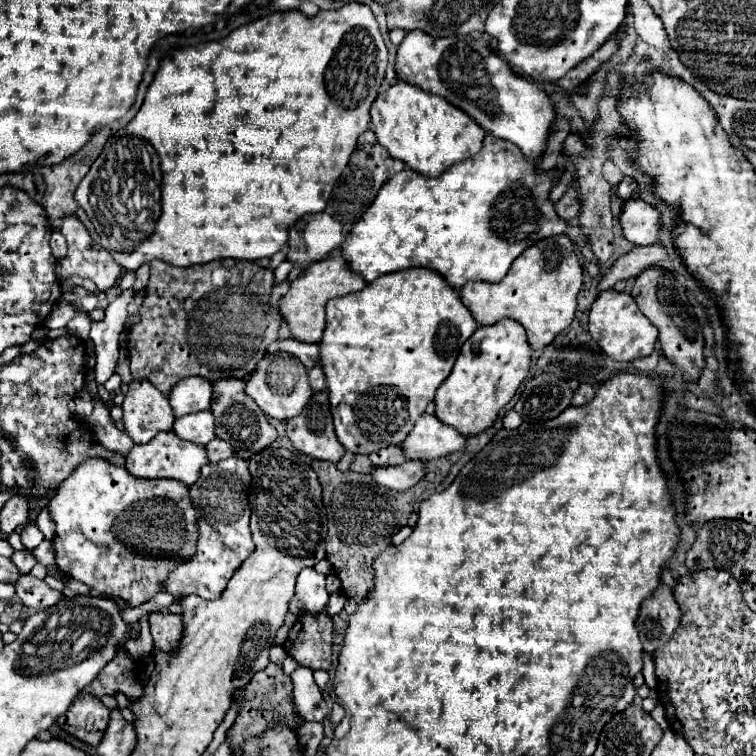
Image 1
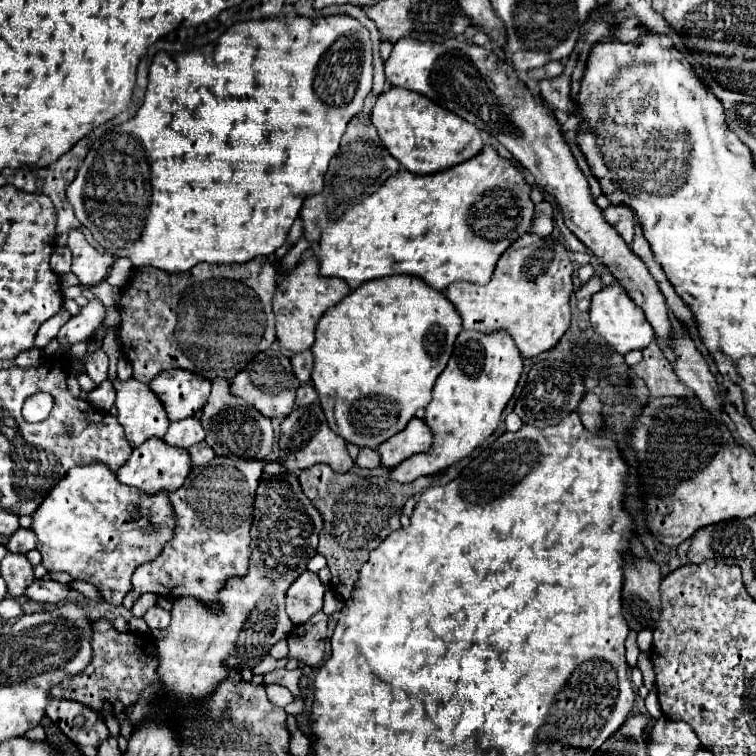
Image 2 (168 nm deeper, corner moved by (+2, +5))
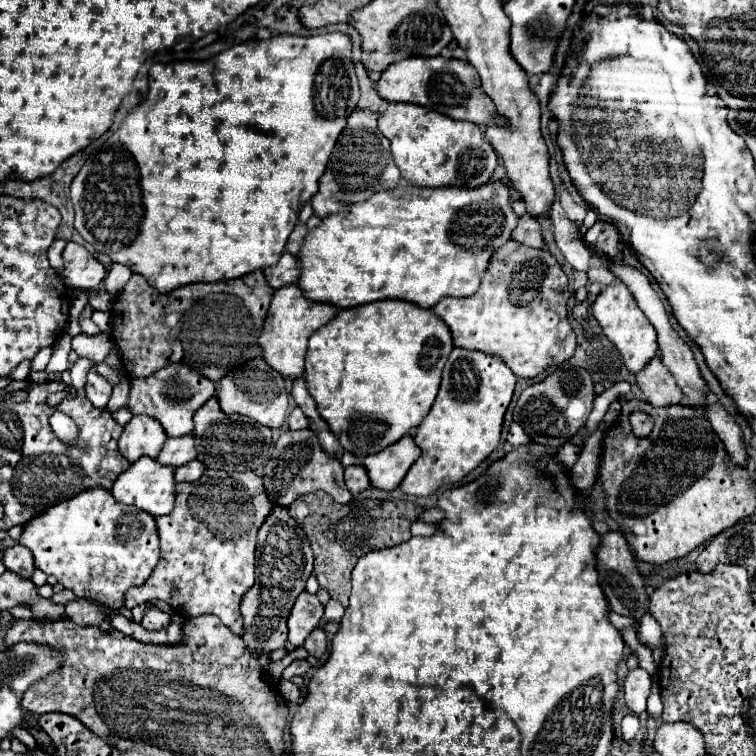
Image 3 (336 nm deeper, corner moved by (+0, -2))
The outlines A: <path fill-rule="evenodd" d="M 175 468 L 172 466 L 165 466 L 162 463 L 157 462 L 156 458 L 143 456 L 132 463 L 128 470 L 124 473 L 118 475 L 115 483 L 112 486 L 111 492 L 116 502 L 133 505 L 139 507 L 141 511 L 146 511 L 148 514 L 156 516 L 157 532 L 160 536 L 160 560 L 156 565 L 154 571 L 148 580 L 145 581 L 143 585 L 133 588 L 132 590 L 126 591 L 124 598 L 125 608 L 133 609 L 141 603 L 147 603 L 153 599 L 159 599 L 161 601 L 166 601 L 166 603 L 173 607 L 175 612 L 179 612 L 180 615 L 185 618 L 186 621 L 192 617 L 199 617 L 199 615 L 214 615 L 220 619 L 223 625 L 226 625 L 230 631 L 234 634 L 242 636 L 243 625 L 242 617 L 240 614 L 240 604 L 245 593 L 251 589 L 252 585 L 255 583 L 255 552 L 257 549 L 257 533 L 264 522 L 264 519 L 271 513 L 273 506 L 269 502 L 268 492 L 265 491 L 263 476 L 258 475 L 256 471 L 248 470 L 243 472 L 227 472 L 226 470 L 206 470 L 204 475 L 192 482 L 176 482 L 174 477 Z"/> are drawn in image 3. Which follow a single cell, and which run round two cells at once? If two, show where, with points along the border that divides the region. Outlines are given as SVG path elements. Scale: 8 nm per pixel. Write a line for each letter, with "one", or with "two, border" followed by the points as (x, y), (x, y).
A: two, border (179, 484), (175, 488), (175, 503), (171, 511), (156, 517)

